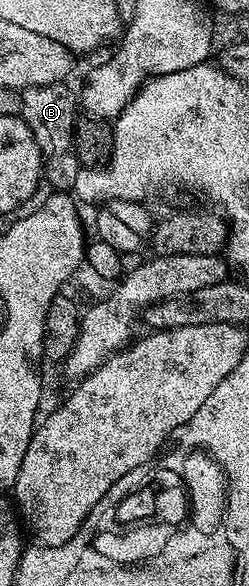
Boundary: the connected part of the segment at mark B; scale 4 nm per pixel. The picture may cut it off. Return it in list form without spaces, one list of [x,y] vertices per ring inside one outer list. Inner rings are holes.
[[[51,83],[41,87],[26,87],[20,92],[20,115],[34,133],[34,141],[40,150],[43,182],[49,183],[52,189],[60,193],[72,191],[74,181],[82,169],[72,140],[72,130],[75,129],[78,118],[76,99],[66,88],[67,86]]]

